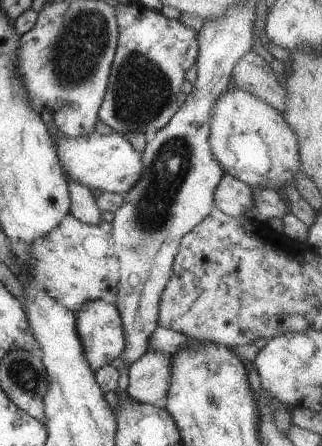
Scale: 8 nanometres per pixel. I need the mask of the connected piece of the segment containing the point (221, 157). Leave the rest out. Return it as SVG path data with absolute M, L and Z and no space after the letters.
M233 85L212 109L209 145L224 173L240 179L252 189L279 192L285 186L305 186L300 173L298 139L282 113Z

